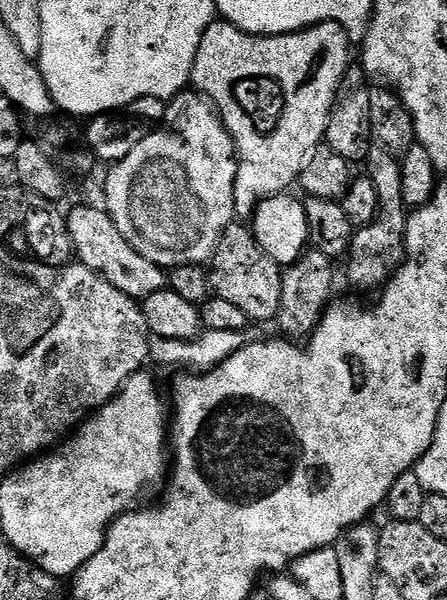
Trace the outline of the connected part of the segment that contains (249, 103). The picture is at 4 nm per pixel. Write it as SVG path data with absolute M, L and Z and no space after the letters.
M217 19L202 35L198 55L192 64L191 84L195 92L207 98L212 108L219 113L220 120L228 128L228 134L236 145L238 160L234 207L237 218L251 218L265 199L288 193L291 185L295 186L299 182L306 159L325 140L340 80L350 68L348 48L348 32L333 21L311 25L299 33L257 37L255 33L242 32L229 21Z

